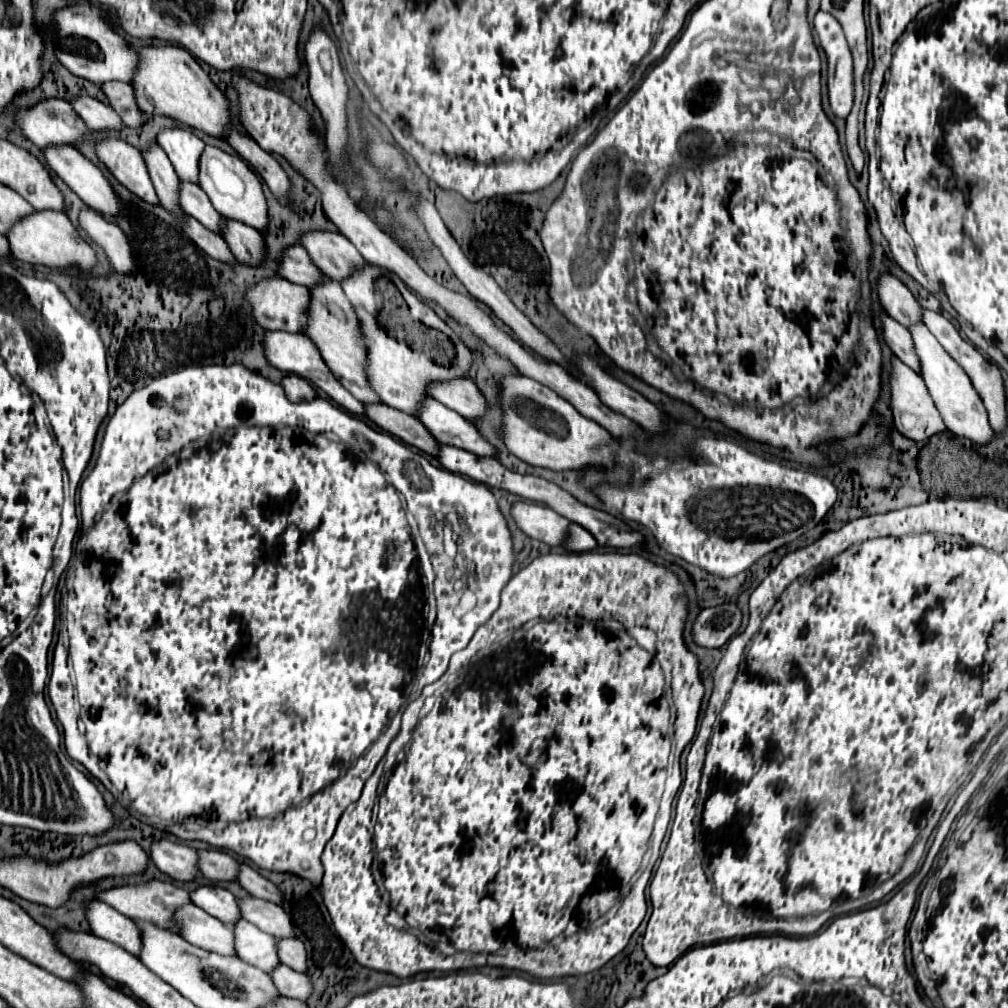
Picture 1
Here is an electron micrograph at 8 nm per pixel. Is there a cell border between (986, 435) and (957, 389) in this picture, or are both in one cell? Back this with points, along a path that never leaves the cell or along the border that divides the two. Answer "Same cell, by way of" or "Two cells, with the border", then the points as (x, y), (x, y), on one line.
Same cell, by way of (969, 413)

